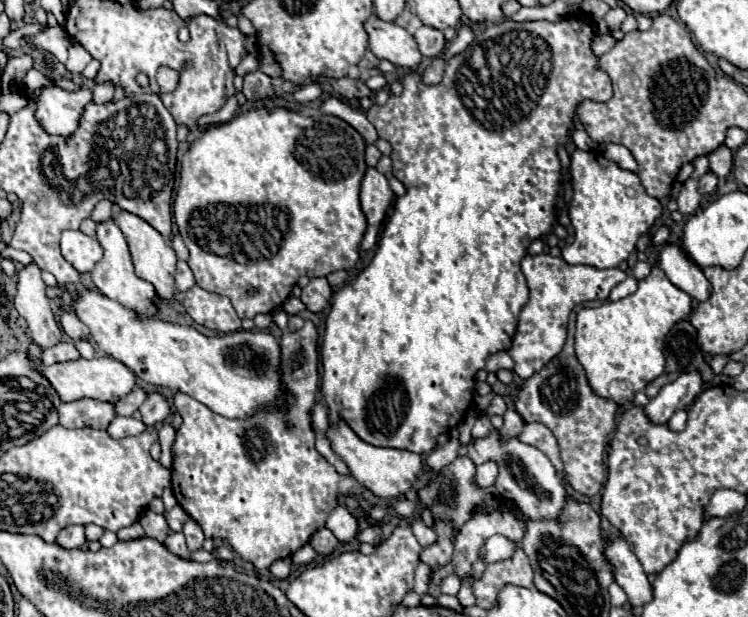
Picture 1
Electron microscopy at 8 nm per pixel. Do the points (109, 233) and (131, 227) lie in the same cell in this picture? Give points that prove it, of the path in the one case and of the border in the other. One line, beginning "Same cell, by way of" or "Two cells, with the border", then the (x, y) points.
Two cells, with the border (113, 219), (126, 237), (136, 276), (153, 284), (158, 298)

